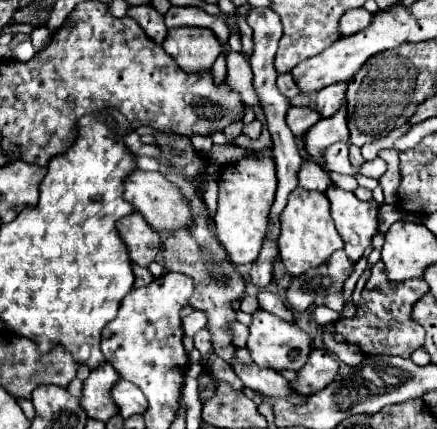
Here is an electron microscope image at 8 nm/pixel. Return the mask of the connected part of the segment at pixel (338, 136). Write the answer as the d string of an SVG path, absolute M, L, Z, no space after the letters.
M342 106L334 116L322 118L318 124L314 124L306 136L304 136L304 146L318 166L324 168L324 152L330 144L348 140L348 126L346 126L346 108Z

